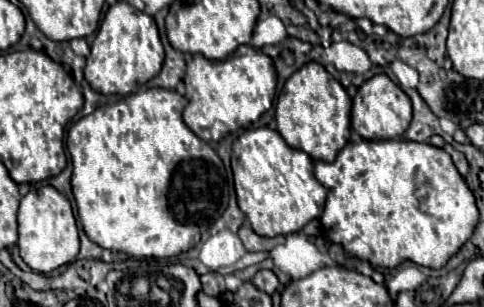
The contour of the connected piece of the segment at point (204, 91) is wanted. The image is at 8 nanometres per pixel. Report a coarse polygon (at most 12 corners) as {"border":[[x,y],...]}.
{"border":[[265,53],[185,71],[185,125],[205,141],[255,123],[277,87]]}

